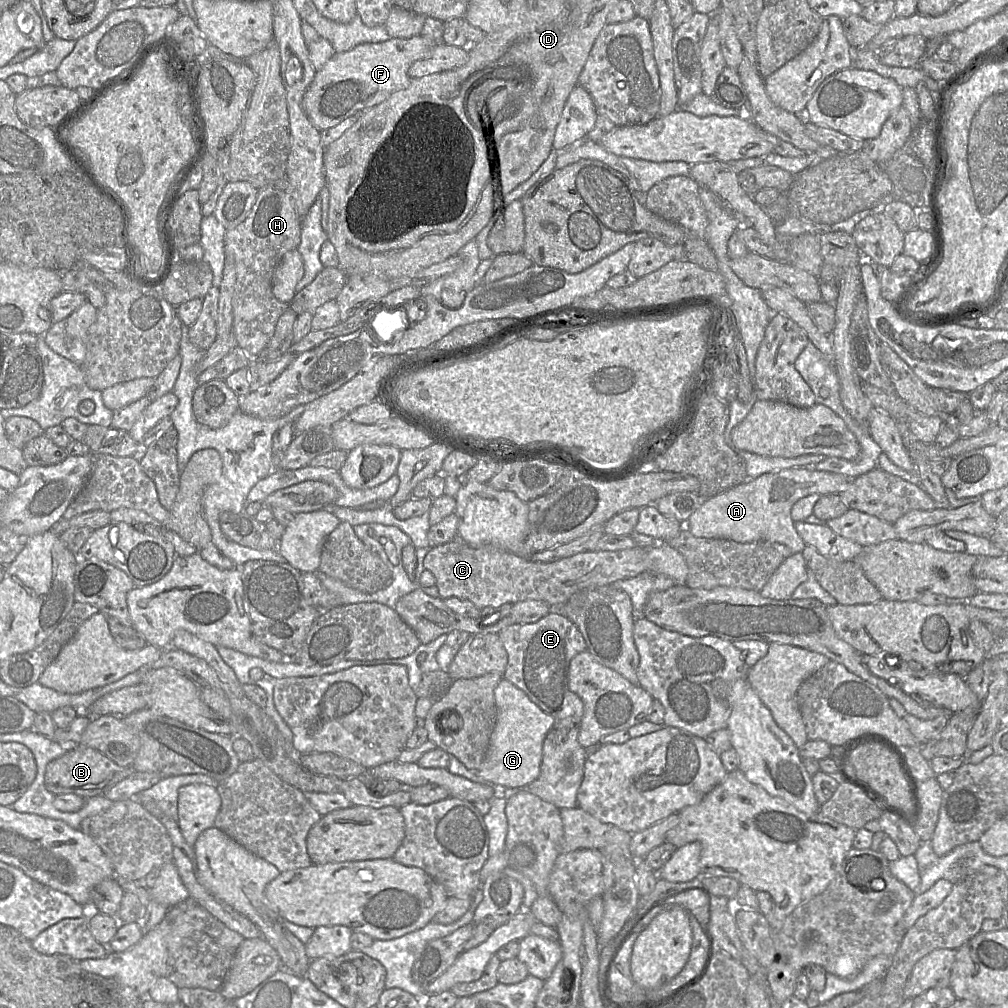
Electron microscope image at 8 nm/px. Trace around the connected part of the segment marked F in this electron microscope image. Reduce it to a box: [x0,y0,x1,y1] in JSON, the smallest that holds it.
[302,34,439,131]

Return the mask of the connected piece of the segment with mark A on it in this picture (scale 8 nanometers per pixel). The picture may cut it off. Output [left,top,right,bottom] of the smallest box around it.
[684,466,854,553]

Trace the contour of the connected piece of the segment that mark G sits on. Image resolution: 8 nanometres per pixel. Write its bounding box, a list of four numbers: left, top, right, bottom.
[472,677,554,788]

